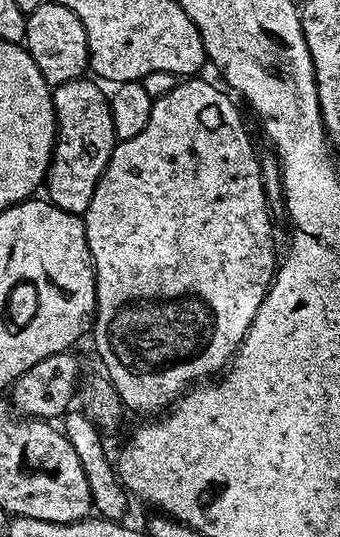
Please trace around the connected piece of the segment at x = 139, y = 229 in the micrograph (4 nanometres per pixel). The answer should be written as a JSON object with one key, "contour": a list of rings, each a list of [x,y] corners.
{"contour":[[[198,79],[179,80],[172,87],[172,91],[155,97],[152,115],[148,115],[144,131],[140,131],[140,135],[135,135],[133,139],[118,141],[115,144],[108,159],[108,167],[96,183],[92,203],[88,203],[88,211],[84,215],[86,238],[94,260],[96,279],[96,307],[92,322],[94,349],[98,352],[111,383],[114,384],[113,392],[118,400],[129,412],[131,409],[134,413],[150,413],[146,415],[154,415],[173,406],[174,402],[195,383],[205,382],[225,370],[234,352],[238,350],[239,343],[250,330],[252,319],[260,303],[266,298],[266,291],[270,288],[270,282],[273,281],[276,272],[274,231],[270,227],[272,214],[262,186],[260,155],[254,151],[250,133],[246,130],[237,107],[230,102],[231,94],[221,93],[210,81],[194,80]]]}

